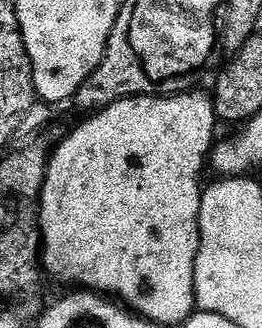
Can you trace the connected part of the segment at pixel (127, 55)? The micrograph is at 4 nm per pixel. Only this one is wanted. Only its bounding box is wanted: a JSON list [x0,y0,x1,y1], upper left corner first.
[75,34,199,114]

